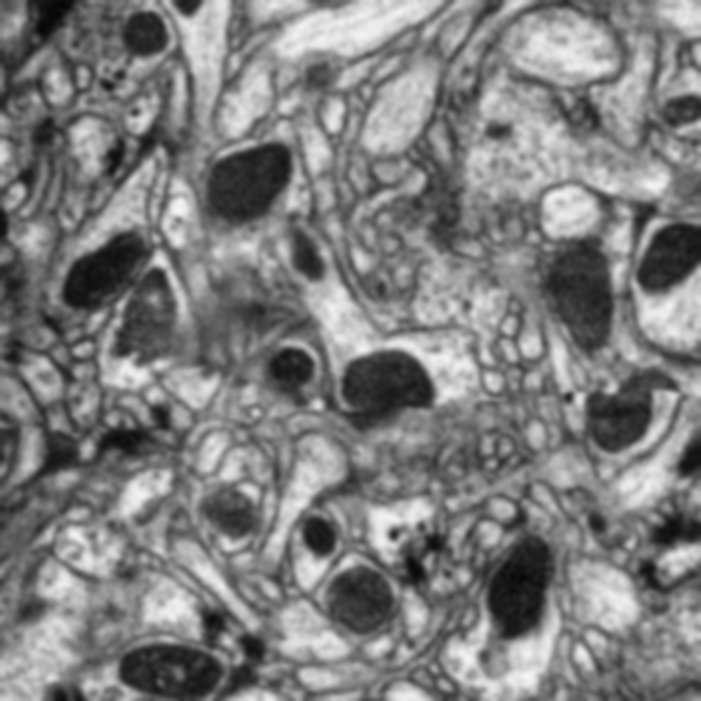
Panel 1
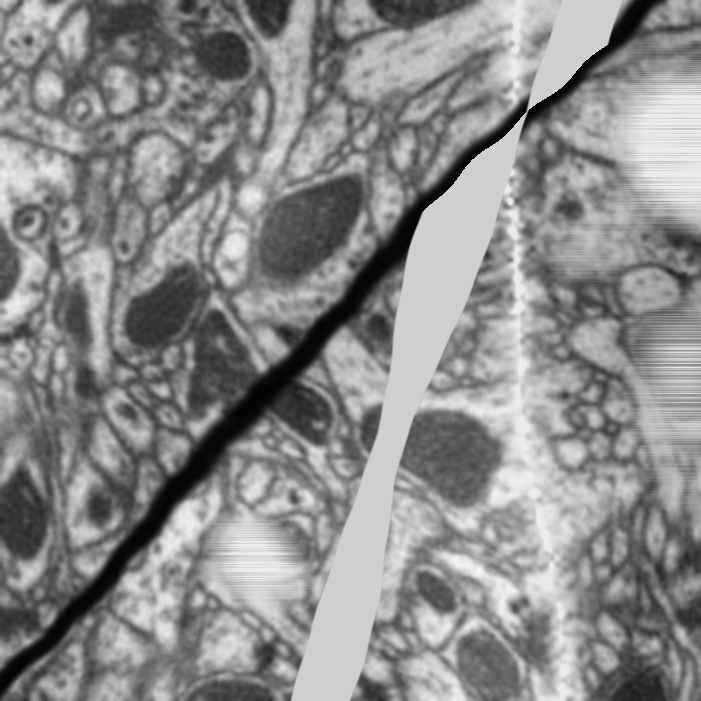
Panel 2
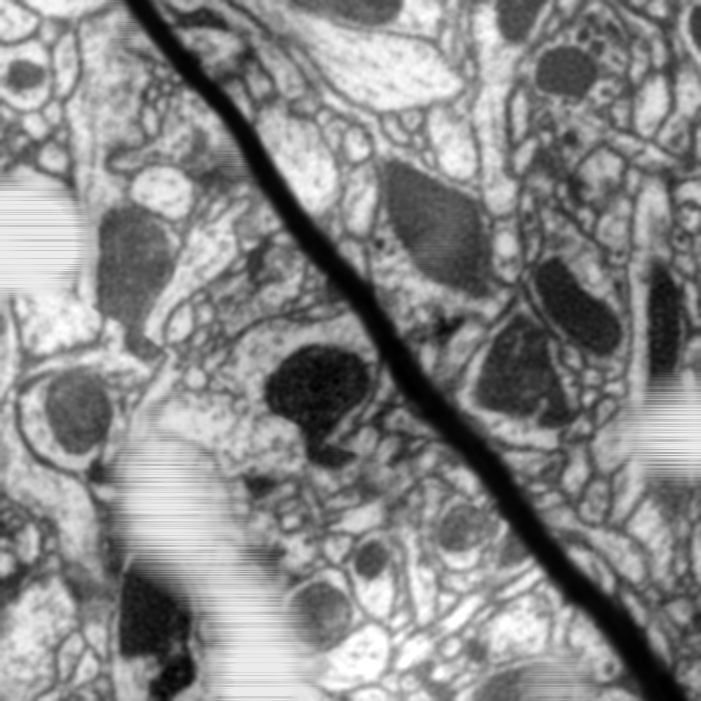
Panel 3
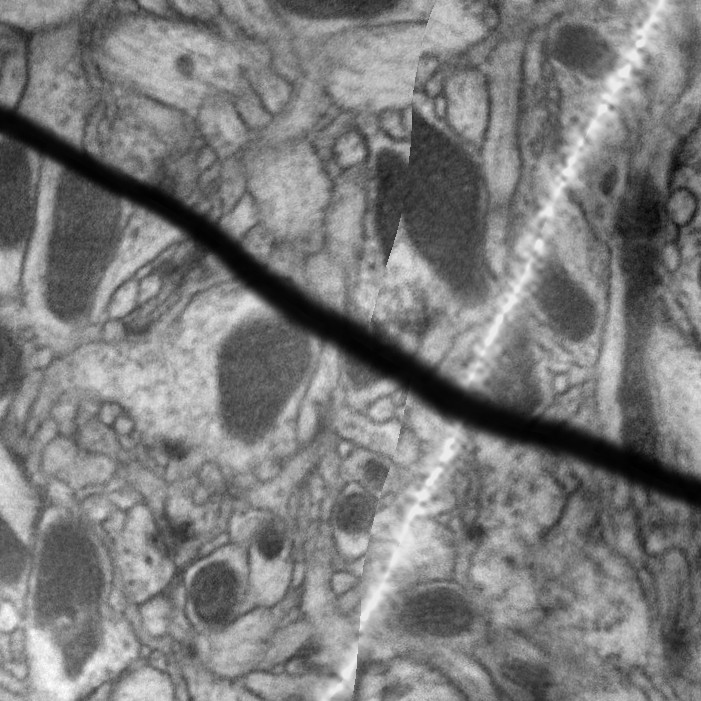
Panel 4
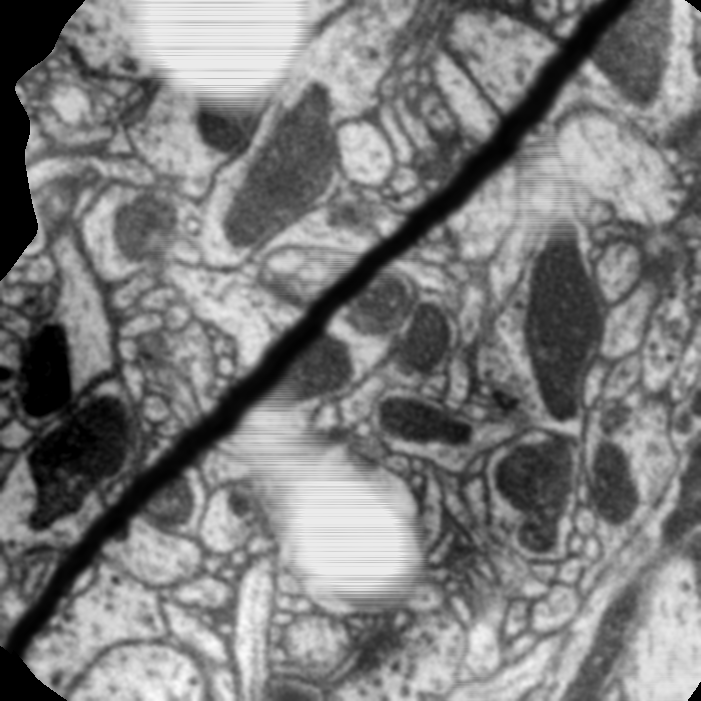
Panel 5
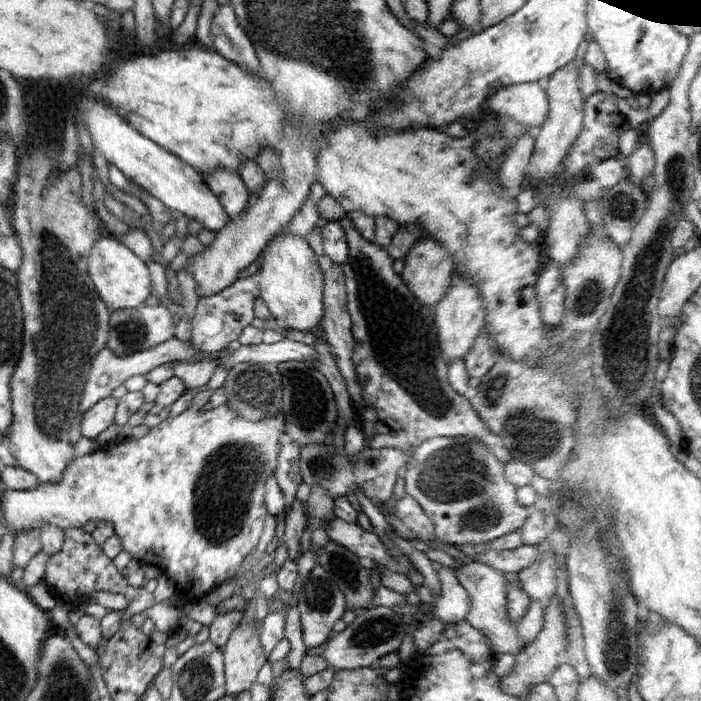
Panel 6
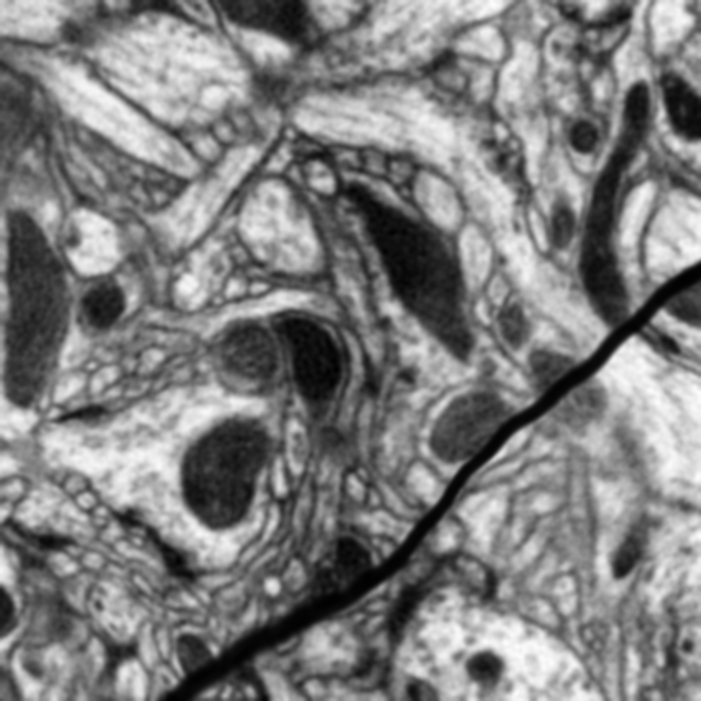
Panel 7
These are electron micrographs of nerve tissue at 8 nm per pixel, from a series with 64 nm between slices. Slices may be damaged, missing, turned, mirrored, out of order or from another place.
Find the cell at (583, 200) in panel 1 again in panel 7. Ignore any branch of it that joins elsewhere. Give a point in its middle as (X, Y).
(93, 245)

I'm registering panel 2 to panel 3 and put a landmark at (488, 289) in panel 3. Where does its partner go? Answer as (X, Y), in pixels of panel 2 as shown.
(247, 295)

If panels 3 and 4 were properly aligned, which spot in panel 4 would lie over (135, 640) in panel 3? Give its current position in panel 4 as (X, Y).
(53, 599)

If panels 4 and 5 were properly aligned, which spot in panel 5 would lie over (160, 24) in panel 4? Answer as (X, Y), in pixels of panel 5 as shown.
(515, 22)

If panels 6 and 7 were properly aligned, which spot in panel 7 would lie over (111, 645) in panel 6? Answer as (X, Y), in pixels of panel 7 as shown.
(97, 581)

